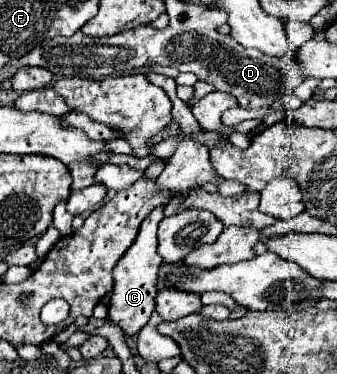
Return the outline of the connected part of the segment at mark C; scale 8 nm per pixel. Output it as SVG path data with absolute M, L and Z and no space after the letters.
M165 207L153 209L153 213L145 217L145 221L141 223L137 241L133 241L133 245L125 251L125 257L121 257L121 261L113 269L115 287L113 287L113 297L109 305L109 319L113 323L119 323L125 335L133 335L141 331L155 309L157 271L159 271L159 265L163 263L163 259L157 253L157 225L163 219L163 211Z

